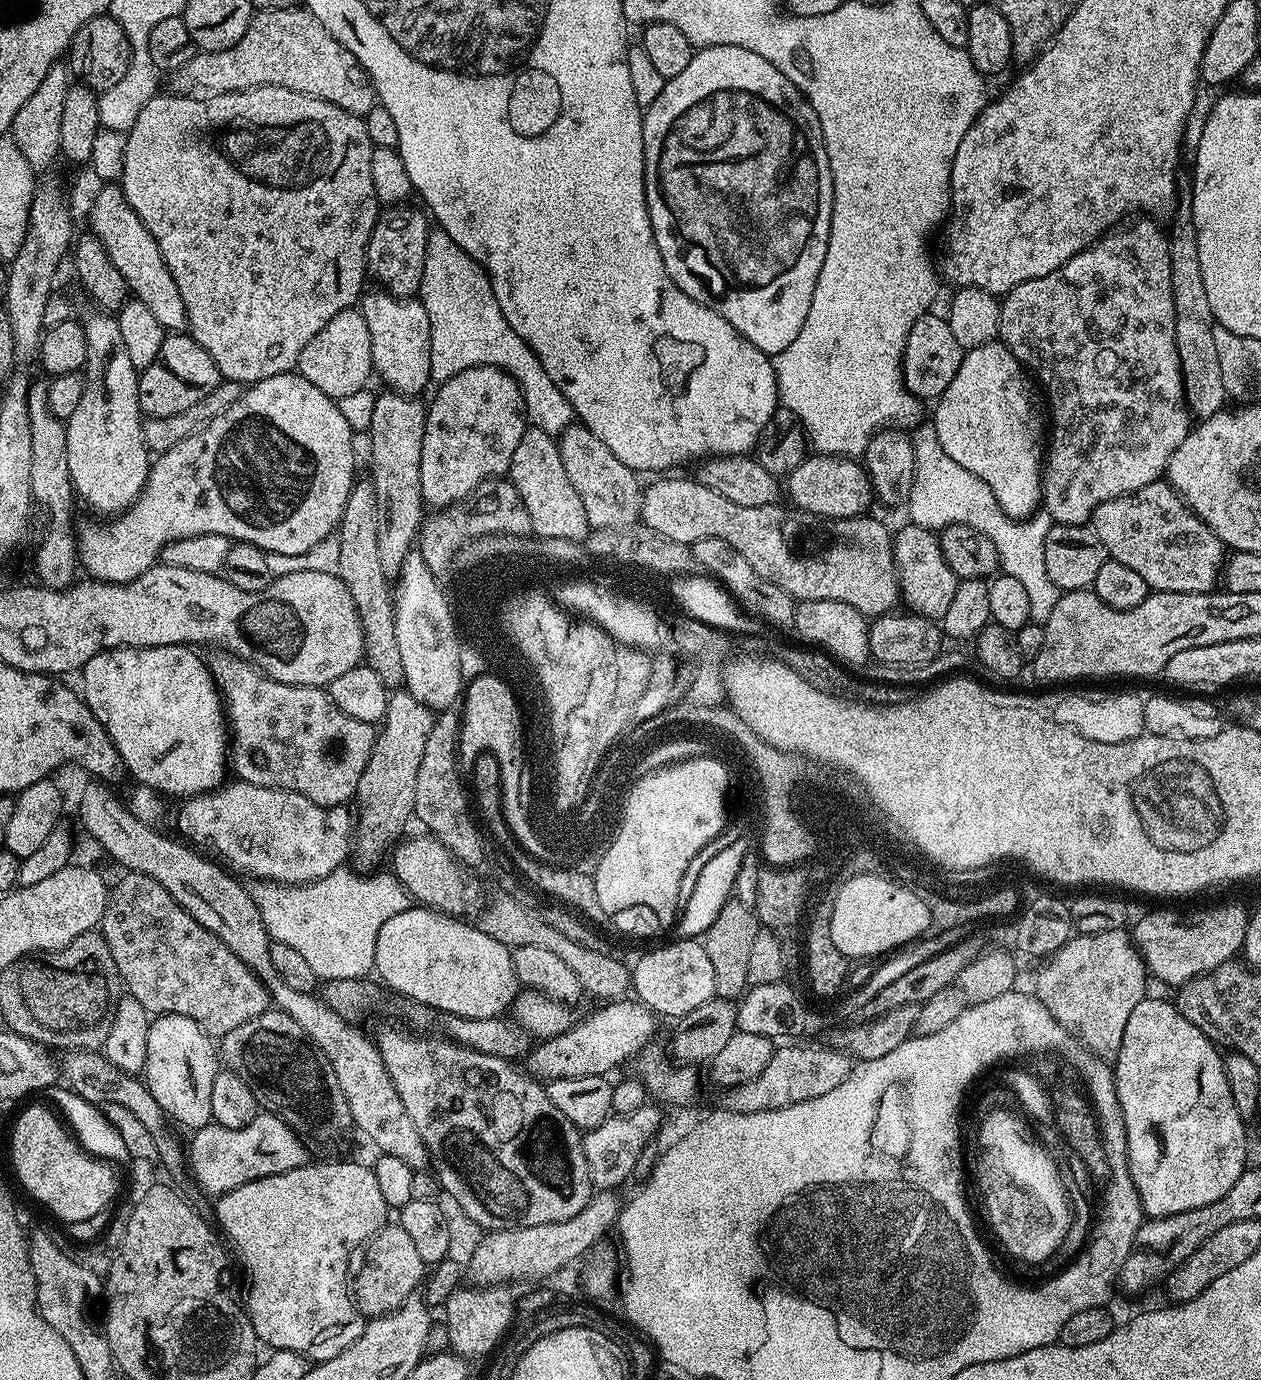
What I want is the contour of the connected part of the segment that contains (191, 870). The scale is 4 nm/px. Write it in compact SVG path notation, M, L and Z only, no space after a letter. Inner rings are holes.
M88 780L78 800L78 818L83 830L92 836L105 852L127 871L140 872L154 878L176 902L200 925L206 926L256 975L268 989L271 1003L286 1013L308 1035L318 1051L326 1056L334 1076L338 1080L346 1106L352 1115L355 1130L361 1132L377 1149L377 1153L393 1156L406 1162L414 1170L429 1167L428 1151L394 1090L394 1082L382 1062L373 1037L363 1036L356 1026L344 1020L317 995L299 992L286 986L270 962L270 939L262 916L254 906L251 893L243 888L231 871L225 870L215 859L206 860L197 849L172 840L158 832L153 825L142 823L131 809L116 799L109 785L98 780Z

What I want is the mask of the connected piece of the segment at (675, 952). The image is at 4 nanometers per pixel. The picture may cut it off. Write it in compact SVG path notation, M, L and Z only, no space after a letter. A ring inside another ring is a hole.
M676 938L673 944L664 944L653 952L648 952L635 965L631 965L631 991L639 1003L652 1009L657 1017L679 1018L698 1010L702 1002L716 996L714 990L714 966L706 958L703 943L695 939Z

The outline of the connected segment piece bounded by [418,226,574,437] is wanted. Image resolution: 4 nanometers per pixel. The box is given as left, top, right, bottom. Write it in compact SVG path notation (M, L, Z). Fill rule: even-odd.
M438 226L433 227L426 242L426 262L422 270L419 299L430 314L430 366L432 380L443 382L470 370L474 366L494 366L508 372L516 379L524 395L524 410L527 423L546 434L559 437L573 423L574 413L570 402L554 386L550 374L538 362L534 350L514 330L494 298L492 284L484 268L470 258L450 234Z

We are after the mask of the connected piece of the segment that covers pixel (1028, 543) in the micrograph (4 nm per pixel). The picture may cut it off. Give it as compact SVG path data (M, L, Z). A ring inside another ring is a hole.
M935 423L920 424L911 437L914 446L914 486L910 486L906 501L907 519L933 530L961 524L970 526L970 530L978 534L986 534L986 538L994 542L994 550L998 550L1003 575L1018 578L1026 589L1026 595L1030 597L1031 623L1045 624L1062 595L1060 588L1050 582L1050 574L1046 574L1046 534L1053 525L1050 514L1040 510L1027 520L1013 520L1005 514L986 482L970 474L970 470L962 470L962 466L958 466L958 462L954 462L954 458L942 450Z

